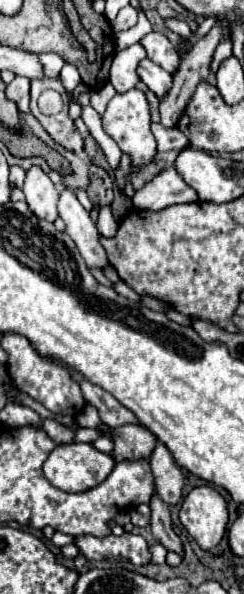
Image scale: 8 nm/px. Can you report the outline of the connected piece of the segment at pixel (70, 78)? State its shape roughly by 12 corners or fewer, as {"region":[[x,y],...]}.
{"region":[[66,63],[60,71],[62,85],[72,97],[74,87],[80,83],[76,65]]}

